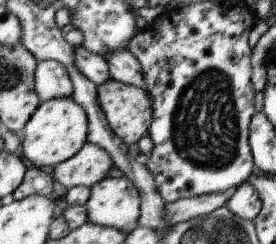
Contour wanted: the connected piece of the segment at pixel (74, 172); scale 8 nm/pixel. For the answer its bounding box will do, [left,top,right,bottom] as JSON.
[54,142,114,189]

